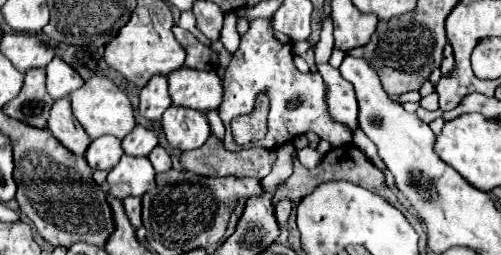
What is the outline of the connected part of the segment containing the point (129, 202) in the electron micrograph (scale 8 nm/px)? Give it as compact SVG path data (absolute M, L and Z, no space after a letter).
M124 198L122 200L124 208L126 208L126 214L130 218L130 224L134 228L140 228L142 226L142 198Z

